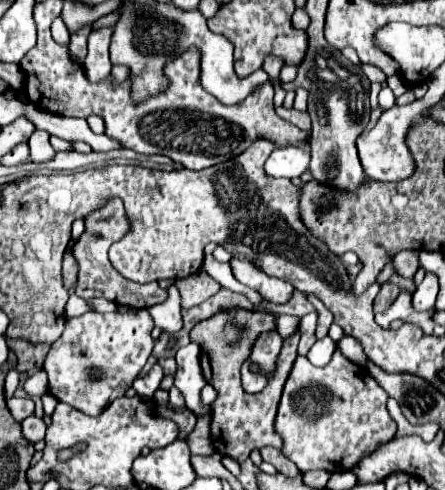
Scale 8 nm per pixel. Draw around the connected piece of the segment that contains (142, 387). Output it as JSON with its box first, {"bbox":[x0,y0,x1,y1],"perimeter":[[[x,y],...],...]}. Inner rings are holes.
{"bbox":[132,362,163,398],"perimeter":[[[156,362],[156,364],[152,366],[152,370],[150,370],[146,376],[139,377],[134,380],[132,388],[134,388],[139,396],[144,396],[144,398],[152,398],[152,396],[154,396],[154,390],[157,390],[163,377],[163,369],[160,364]]]}

